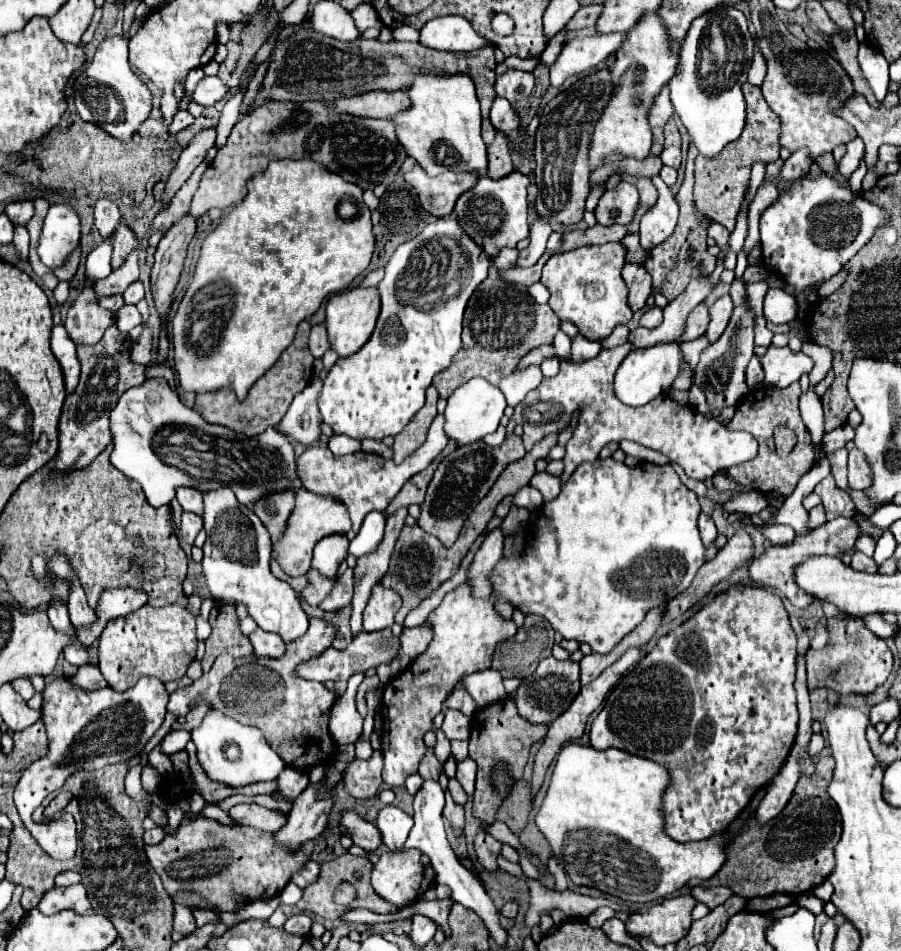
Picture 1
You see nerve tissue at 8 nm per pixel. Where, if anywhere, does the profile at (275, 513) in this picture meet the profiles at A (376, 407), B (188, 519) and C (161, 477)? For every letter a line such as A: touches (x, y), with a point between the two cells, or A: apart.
A: apart
B: apart
C: touches (271, 492)

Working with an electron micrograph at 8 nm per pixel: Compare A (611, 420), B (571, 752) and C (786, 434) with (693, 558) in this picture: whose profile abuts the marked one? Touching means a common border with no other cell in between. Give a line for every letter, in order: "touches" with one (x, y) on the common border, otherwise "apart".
A: touches (580, 465)
B: apart
C: apart

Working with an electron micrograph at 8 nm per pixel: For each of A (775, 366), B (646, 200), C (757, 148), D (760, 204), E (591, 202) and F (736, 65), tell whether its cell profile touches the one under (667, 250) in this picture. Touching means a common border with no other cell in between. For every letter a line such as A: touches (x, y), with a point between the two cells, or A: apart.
A: apart
B: apart
C: touches (693, 190)
D: apart
E: apart
F: touches (694, 146)

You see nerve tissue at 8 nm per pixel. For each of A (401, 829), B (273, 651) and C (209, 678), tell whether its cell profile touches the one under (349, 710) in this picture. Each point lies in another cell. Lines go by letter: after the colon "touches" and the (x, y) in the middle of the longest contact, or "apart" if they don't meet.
A: apart
B: apart
C: touches (329, 722)

